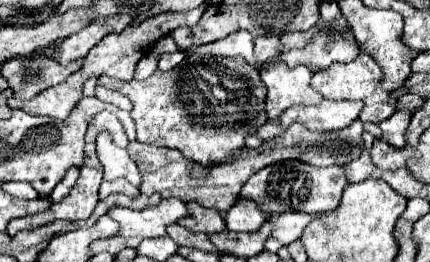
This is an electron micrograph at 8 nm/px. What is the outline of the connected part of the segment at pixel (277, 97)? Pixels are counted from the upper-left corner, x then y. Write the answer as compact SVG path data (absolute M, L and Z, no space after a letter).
M275 63L271 69L261 71L261 81L267 87L267 115L269 119L277 119L285 109L293 105L317 105L323 101L321 93L311 87L313 73L299 67L285 67L283 63Z

